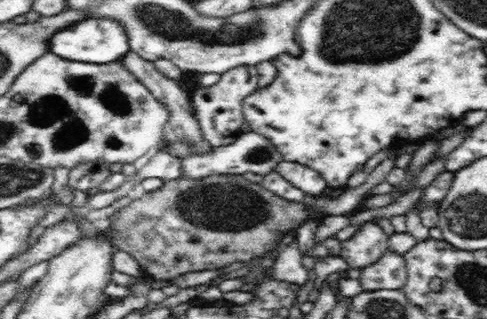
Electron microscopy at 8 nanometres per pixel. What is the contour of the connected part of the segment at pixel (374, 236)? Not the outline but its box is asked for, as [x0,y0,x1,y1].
[340,219,389,268]

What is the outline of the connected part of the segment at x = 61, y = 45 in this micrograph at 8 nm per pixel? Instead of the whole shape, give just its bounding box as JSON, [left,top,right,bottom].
[50,20,130,64]

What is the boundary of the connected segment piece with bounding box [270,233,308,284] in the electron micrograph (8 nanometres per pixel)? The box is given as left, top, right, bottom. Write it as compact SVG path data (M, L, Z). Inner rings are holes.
M292 233L291 235L292 240L284 245L284 248L282 248L275 258L270 278L294 284L304 284L308 280L308 271L300 263L302 256L300 255L296 233Z

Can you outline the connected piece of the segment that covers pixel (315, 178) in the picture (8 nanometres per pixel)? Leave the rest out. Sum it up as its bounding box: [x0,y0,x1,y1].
[274,162,327,196]

